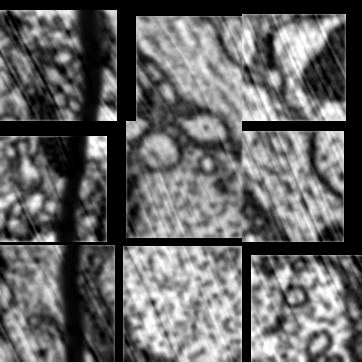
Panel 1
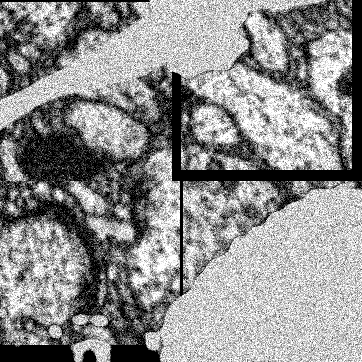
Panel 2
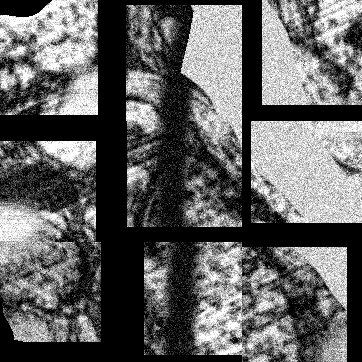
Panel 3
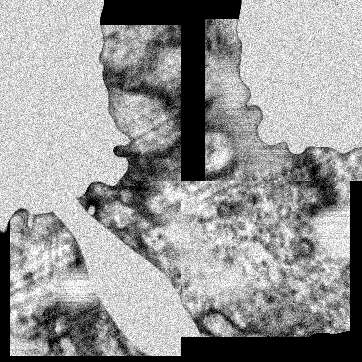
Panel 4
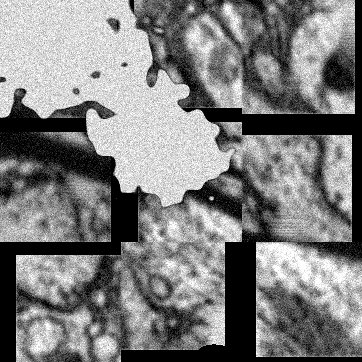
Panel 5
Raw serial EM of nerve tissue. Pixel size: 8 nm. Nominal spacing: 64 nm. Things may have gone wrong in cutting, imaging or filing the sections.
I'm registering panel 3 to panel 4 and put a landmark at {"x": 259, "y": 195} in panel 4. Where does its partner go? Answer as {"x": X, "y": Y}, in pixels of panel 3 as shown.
{"x": 221, "y": 246}

